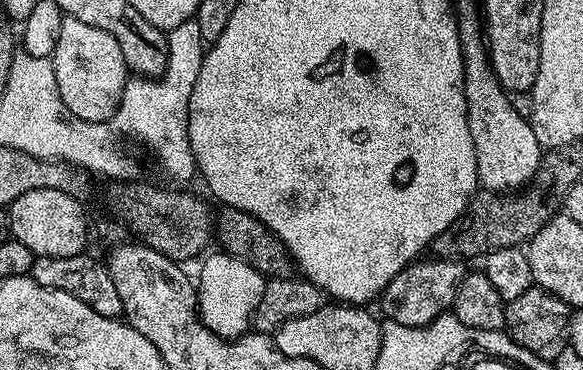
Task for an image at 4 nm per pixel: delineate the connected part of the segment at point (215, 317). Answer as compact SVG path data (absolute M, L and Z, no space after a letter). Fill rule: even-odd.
M215 251L216 253L207 254L200 267L198 279L196 275L196 290L198 293L198 314L209 331L214 335L223 337L237 337L245 334L252 323L252 316L256 305L259 304L260 296L264 291L265 276L262 276L251 266L240 261L239 258L234 258L223 251Z

